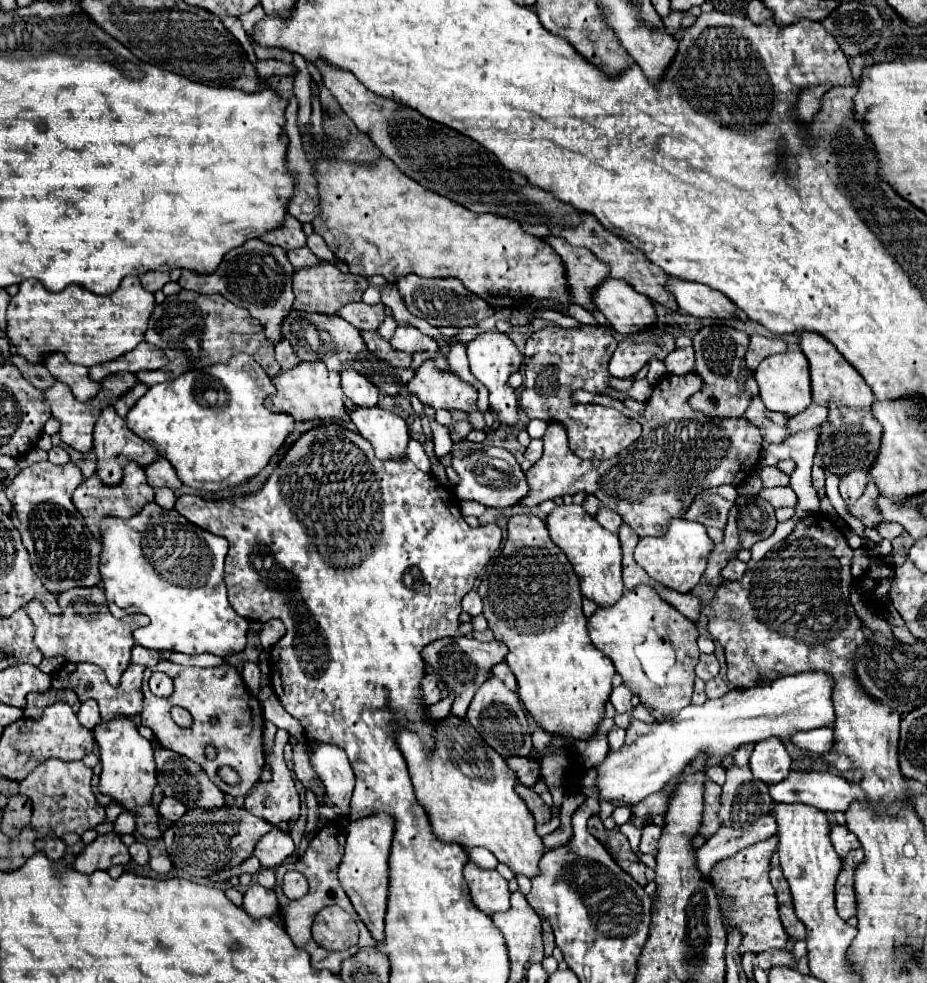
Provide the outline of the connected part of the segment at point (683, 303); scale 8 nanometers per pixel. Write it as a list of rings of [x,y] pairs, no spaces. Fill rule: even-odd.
[[[670,277],[666,287],[674,293],[682,313],[688,313],[698,319],[704,319],[704,317],[736,319],[736,317],[740,317],[736,305],[724,293],[714,291],[708,285],[680,281],[680,279]]]

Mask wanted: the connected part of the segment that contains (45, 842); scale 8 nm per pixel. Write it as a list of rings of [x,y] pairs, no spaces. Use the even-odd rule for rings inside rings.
[[[42,839],[36,841],[36,851],[42,851],[50,861],[58,861],[66,853],[66,845],[62,839]]]

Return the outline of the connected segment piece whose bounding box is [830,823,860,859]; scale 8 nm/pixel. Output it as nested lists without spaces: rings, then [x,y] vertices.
[[[838,823],[832,825],[830,839],[832,839],[832,845],[834,845],[836,853],[840,855],[840,859],[844,859],[850,849],[858,849],[860,847],[860,841],[856,839],[856,835],[852,835],[852,831],[848,831],[848,827],[842,827]]]

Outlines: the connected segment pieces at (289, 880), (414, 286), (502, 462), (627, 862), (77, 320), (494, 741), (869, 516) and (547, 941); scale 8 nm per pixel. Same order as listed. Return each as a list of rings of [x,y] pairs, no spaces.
[[[288,871],[282,881],[282,891],[292,900],[299,899],[307,893],[308,882],[300,872]]]
[[[406,275],[398,279],[396,287],[406,309],[416,317],[426,319],[434,327],[472,327],[476,321],[494,315],[494,309],[480,297],[466,291],[458,279],[426,279],[418,275]]]
[[[460,441],[452,449],[452,467],[458,471],[462,479],[460,485],[454,487],[454,493],[458,495],[458,499],[472,499],[486,507],[504,509],[520,503],[530,491],[526,473],[520,469],[518,461],[506,449],[490,447],[484,443]]]
[[[590,817],[588,821],[588,831],[606,847],[606,851],[612,855],[612,859],[636,881],[640,883],[642,887],[648,883],[646,881],[646,865],[636,857],[636,853],[630,849],[630,843],[628,839],[618,831],[618,829],[612,829],[606,833],[602,821],[598,817]]]
[[[132,275],[108,297],[98,297],[80,285],[52,293],[38,279],[26,279],[8,305],[6,333],[16,351],[34,365],[42,363],[44,355],[64,353],[70,363],[94,367],[130,353],[144,339],[152,311],[154,295],[144,291],[140,279]]]
[[[488,677],[480,685],[480,689],[476,691],[476,695],[468,707],[466,719],[472,727],[476,727],[476,731],[482,735],[482,739],[494,751],[498,751],[504,759],[508,759],[508,757],[530,757],[532,755],[532,735],[530,735],[526,711],[520,703],[518,695],[514,691],[510,691],[500,679]]]
[[[870,481],[868,487],[866,487],[866,491],[864,491],[864,495],[858,499],[858,503],[852,505],[852,507],[848,507],[850,515],[858,517],[866,527],[872,527],[872,529],[874,529],[876,525],[884,523],[884,519],[882,519],[882,515],[880,515],[880,511],[878,511],[878,503],[876,503],[878,493],[880,493],[880,491],[878,491],[876,485]]]
[[[542,919],[542,935],[544,935],[544,955],[550,957],[552,949],[554,949],[554,933],[552,933],[552,927],[546,919]]]

